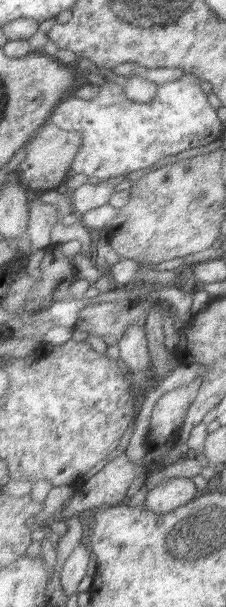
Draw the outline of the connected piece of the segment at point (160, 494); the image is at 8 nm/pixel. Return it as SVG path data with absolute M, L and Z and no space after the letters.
M167 478L161 480L147 496L147 510L159 516L167 516L191 502L195 502L195 496L201 490L197 490L195 480L189 478Z

